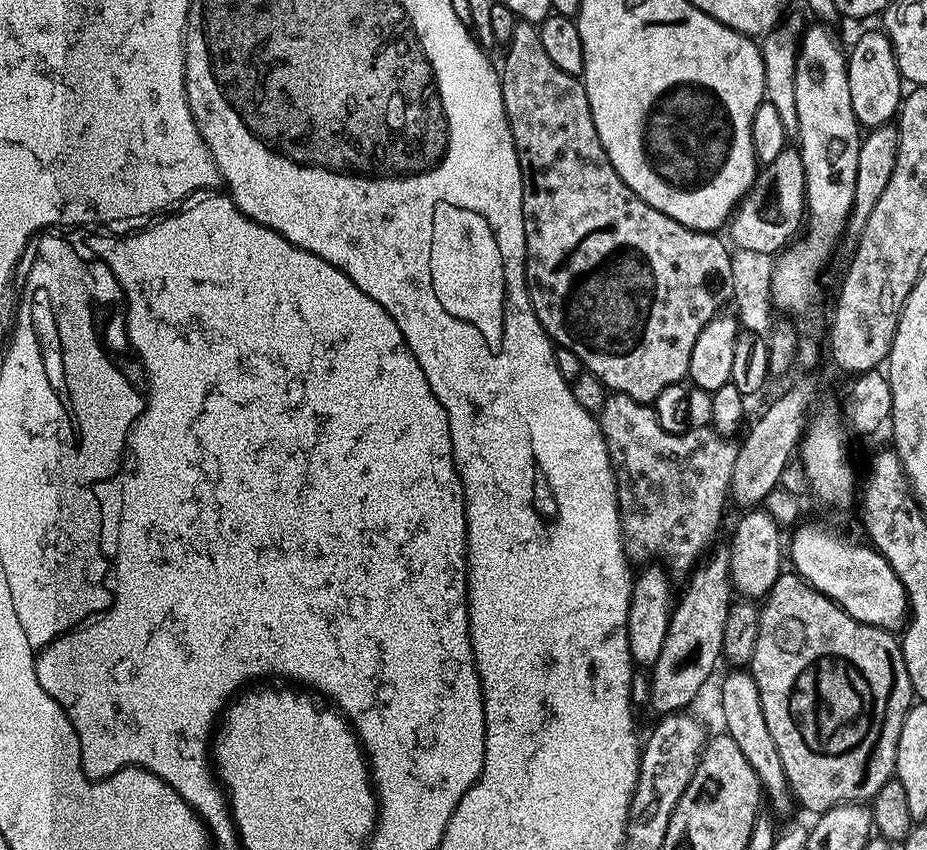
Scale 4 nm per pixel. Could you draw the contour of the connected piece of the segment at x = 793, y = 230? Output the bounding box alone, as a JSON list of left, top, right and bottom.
[728,146,806,253]

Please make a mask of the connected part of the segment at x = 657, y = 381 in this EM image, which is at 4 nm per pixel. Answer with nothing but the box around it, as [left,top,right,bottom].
[499,19,735,404]

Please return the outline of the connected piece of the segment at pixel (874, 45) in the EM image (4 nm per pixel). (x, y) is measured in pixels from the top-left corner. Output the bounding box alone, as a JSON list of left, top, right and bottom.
[847,30,902,130]

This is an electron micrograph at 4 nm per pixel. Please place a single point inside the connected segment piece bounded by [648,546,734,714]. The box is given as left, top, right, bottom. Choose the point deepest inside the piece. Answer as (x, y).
(694, 643)

